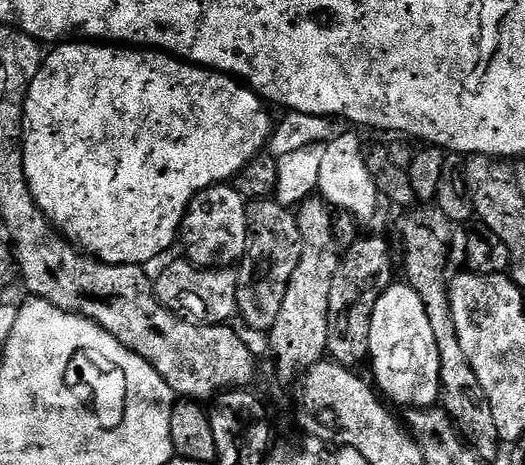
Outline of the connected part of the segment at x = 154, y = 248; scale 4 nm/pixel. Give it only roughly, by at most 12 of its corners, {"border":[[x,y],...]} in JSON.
{"border":[[50,48],[25,177],[113,265],[176,246],[273,118],[154,49]]}

